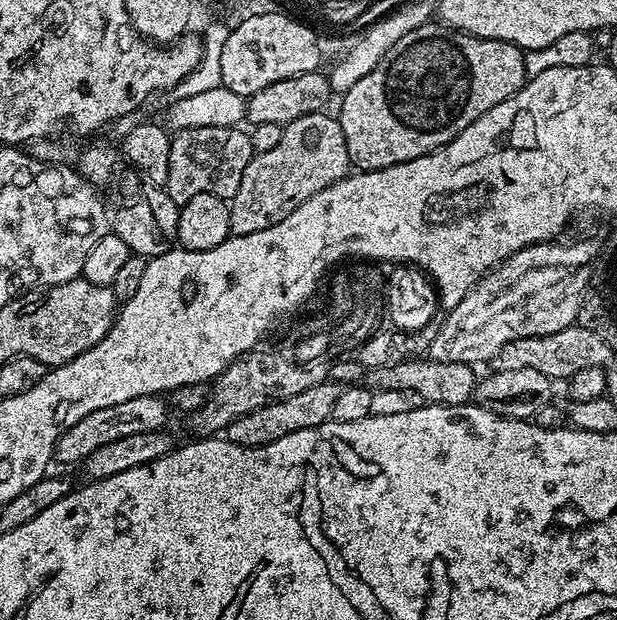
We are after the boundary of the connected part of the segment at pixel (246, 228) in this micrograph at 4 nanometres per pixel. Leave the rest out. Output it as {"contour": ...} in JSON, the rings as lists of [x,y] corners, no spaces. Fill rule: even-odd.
{"contour":[[[325,111],[306,114],[284,124],[277,145],[252,154],[237,193],[228,202],[231,235],[248,236],[283,221],[298,205],[352,170],[338,118],[327,114]]]}

